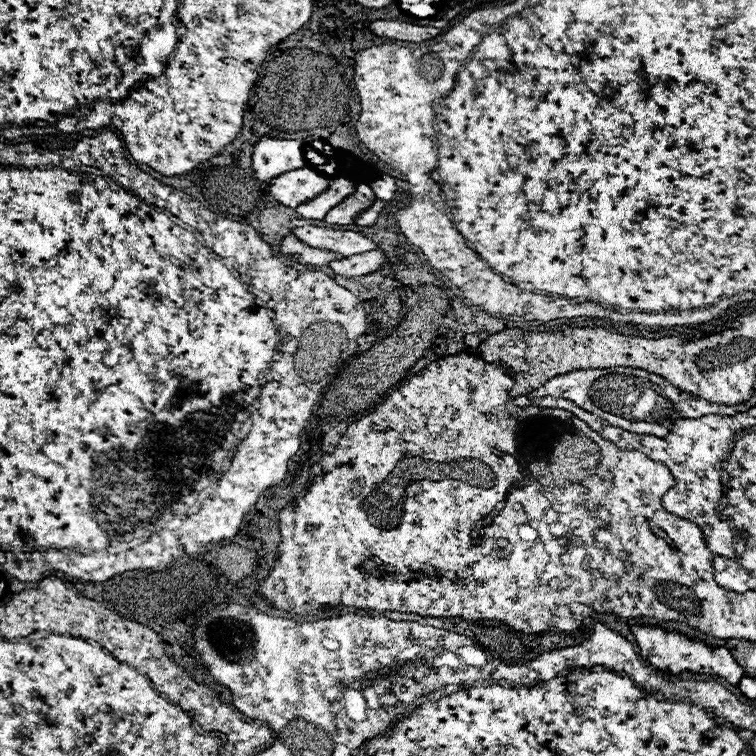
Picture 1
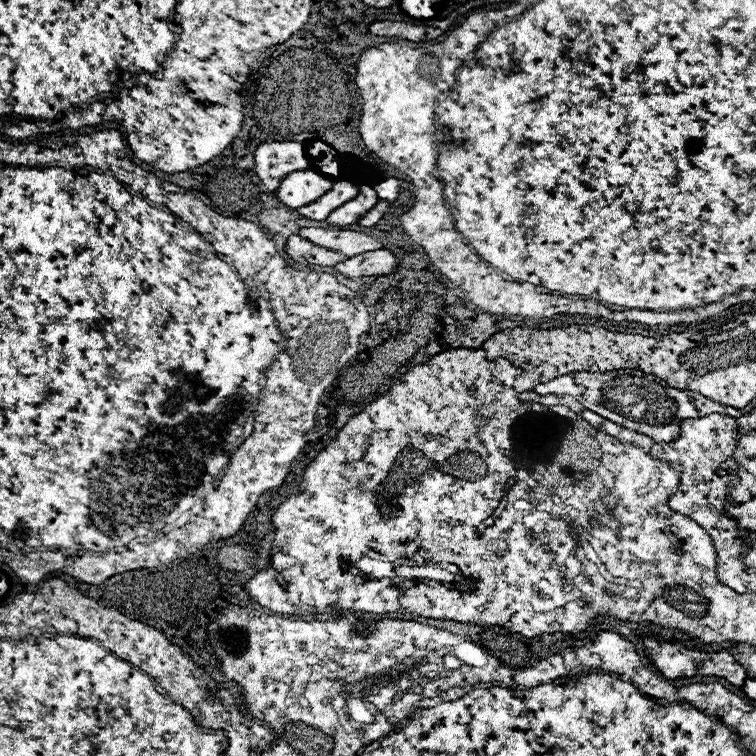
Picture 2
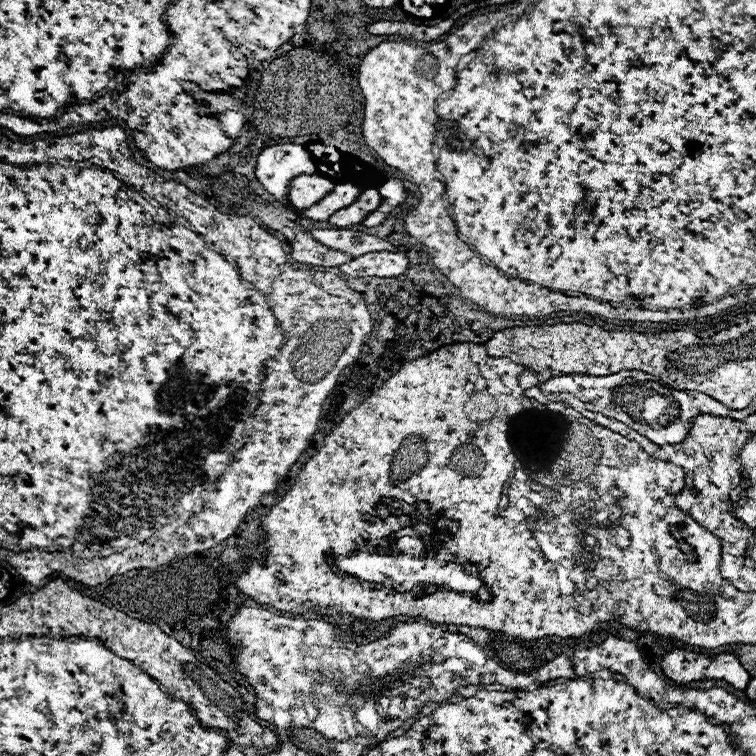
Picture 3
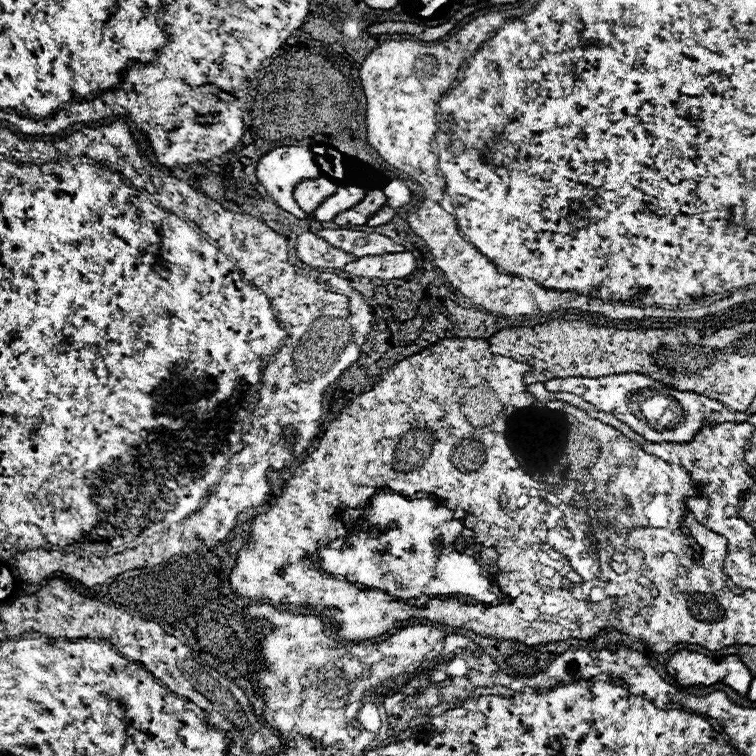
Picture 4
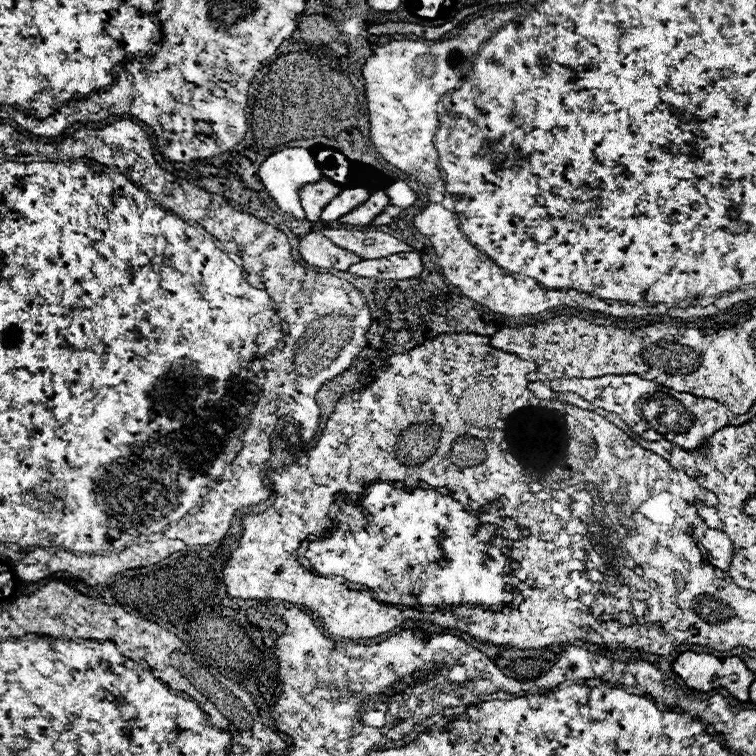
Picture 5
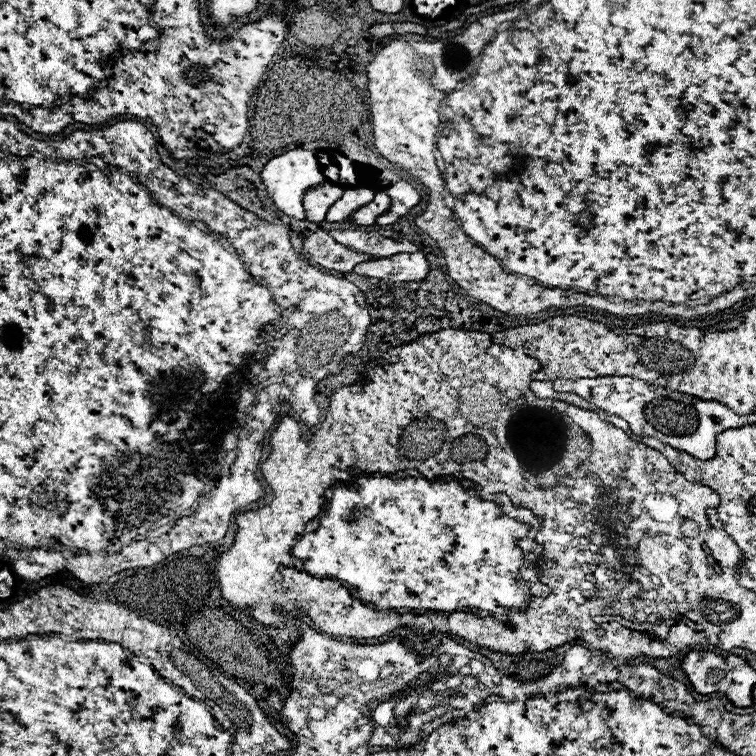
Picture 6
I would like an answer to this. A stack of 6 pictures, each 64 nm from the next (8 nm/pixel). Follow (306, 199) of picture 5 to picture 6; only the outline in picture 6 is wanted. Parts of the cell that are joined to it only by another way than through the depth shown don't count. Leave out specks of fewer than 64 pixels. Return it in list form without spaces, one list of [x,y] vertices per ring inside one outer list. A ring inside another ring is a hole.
[[[324,182],[320,186],[314,186],[306,192],[302,204],[306,210],[306,220],[310,222],[324,222],[326,210],[330,208],[330,204],[334,204],[334,200],[338,200],[338,196],[342,196],[342,188],[330,182]]]

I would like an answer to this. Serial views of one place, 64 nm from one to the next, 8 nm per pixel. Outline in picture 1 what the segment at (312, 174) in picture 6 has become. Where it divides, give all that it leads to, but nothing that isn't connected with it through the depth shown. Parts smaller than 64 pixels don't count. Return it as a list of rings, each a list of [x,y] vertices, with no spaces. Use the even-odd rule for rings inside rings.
[[[262,136],[252,150],[252,168],[256,178],[262,182],[270,182],[272,178],[298,170],[306,166],[306,158],[302,154],[302,144],[298,140],[282,140]]]

